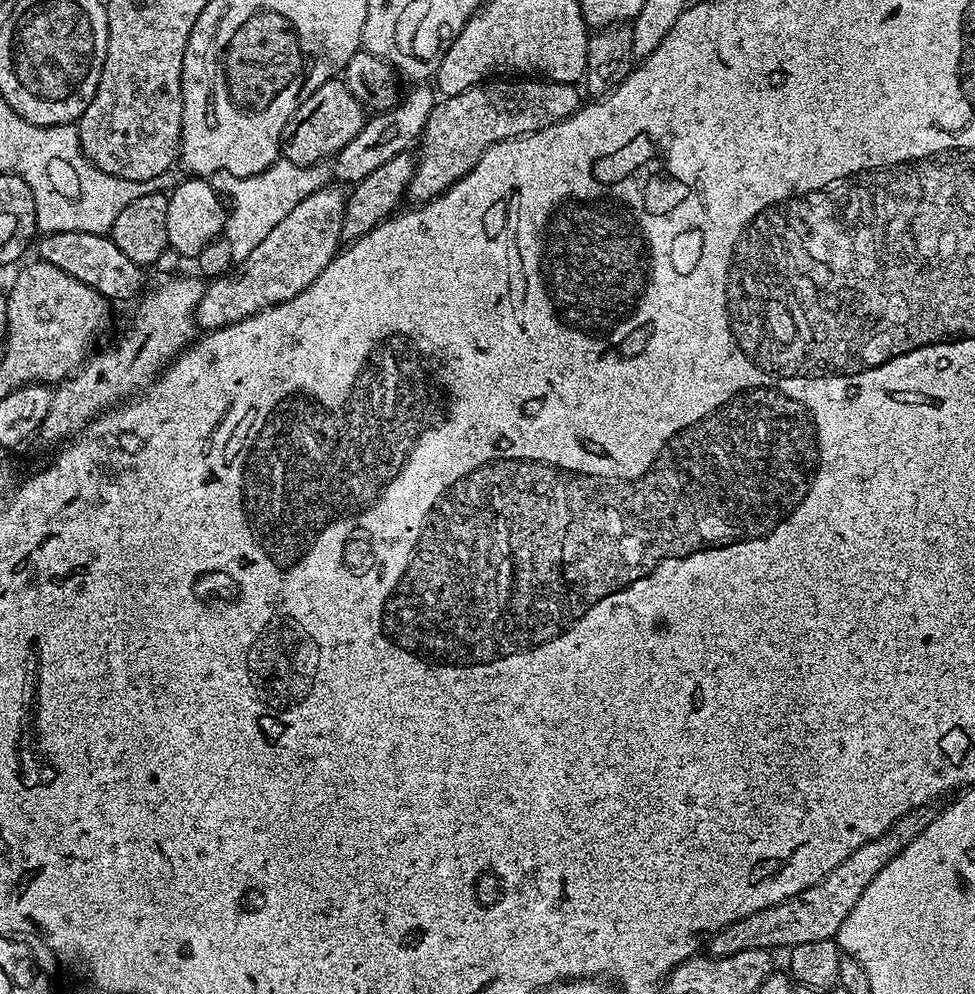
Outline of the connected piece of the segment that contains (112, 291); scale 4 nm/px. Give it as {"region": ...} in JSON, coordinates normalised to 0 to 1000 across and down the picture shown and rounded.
{"region":[[[51,233],[42,236],[40,241],[36,246],[36,257],[40,261],[51,264],[51,268],[59,268],[59,272],[66,272],[72,280],[80,280],[80,284],[88,284],[88,288],[101,292],[101,296],[111,299],[112,303],[138,303],[149,293],[149,271],[133,264],[133,260],[129,260],[110,236],[102,233]]]}

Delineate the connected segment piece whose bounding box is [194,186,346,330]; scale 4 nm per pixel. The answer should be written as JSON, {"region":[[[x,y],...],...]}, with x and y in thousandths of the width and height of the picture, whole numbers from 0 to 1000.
{"region":[[[344,188],[327,189],[322,195],[310,199],[310,203],[306,203],[306,207],[302,207],[302,211],[297,211],[297,215],[293,215],[293,219],[289,219],[289,223],[285,223],[285,227],[281,227],[281,231],[277,231],[277,235],[273,235],[273,239],[269,239],[265,248],[252,256],[250,262],[241,263],[231,276],[212,283],[213,291],[204,295],[199,315],[199,321],[206,331],[231,330],[248,320],[279,310],[282,306],[291,306],[297,300],[310,296],[310,292],[314,292],[318,284],[322,284],[322,280],[326,280],[326,276],[338,268],[351,248],[353,234],[355,197],[352,192],[348,193],[348,188]]]}

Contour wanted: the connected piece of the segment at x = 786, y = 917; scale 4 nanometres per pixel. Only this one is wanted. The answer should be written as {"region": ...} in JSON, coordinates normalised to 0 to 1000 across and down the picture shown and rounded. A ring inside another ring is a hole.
{"region":[[[946,812],[930,817],[916,833],[909,835],[909,839],[880,851],[880,855],[876,855],[876,859],[872,859],[868,867],[859,867],[859,871],[855,871],[855,875],[847,879],[847,883],[835,887],[835,891],[823,895],[814,903],[779,915],[777,920],[769,920],[733,939],[724,951],[725,961],[753,961],[757,957],[774,954],[807,955],[827,948],[854,945],[864,928],[868,928],[868,920],[872,920],[872,915],[876,915],[880,908],[880,903],[884,903],[888,891],[896,887],[901,875],[905,875],[905,871],[909,871],[909,867],[916,865],[926,853],[933,851],[933,847],[937,847],[937,843],[942,843],[942,839],[946,839],[948,832],[956,826],[957,818],[952,816],[951,812]]]}

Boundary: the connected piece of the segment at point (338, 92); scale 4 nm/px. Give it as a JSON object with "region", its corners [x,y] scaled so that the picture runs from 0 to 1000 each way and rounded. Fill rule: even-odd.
{"region":[[[352,79],[336,80],[330,87],[326,87],[326,91],[322,91],[322,95],[318,95],[318,99],[314,99],[314,103],[306,107],[306,111],[302,111],[297,123],[293,123],[287,140],[290,160],[306,167],[314,167],[344,158],[345,154],[353,150],[355,143],[359,143],[359,139],[363,139],[363,135],[371,131],[374,120],[373,106],[366,103],[363,95],[359,95]]]}

